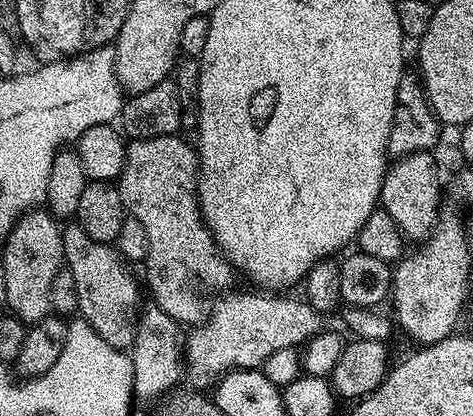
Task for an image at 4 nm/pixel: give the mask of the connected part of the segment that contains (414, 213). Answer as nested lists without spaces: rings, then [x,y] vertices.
[[[421,150],[389,163],[382,181],[381,209],[392,216],[403,239],[425,240],[440,217],[438,201],[442,198],[442,182],[438,179],[438,162],[433,153]]]

